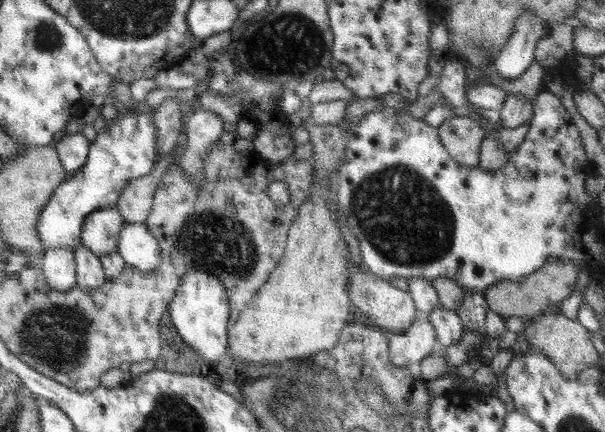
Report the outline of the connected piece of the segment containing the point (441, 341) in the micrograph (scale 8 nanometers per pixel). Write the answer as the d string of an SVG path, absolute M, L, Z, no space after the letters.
M439 305L426 316L435 328L438 347L451 347L463 339L463 320L457 316L455 310L447 310Z

